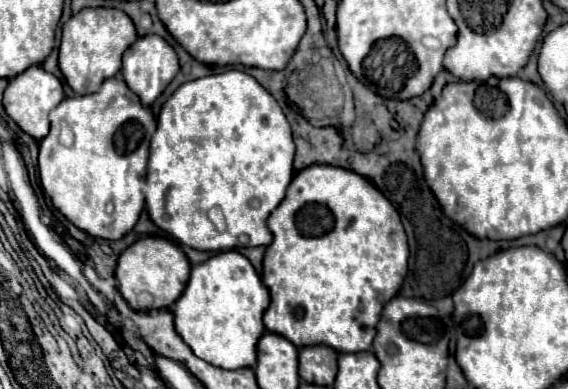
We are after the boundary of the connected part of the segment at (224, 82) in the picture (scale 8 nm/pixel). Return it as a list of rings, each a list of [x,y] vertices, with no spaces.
[[[226,71],[226,73],[220,73],[220,75],[208,75],[208,77],[202,77],[202,79],[196,79],[196,81],[188,81],[188,83],[184,83],[184,85],[180,85],[174,93],[172,93],[172,97],[164,103],[164,107],[162,107],[162,111],[158,116],[158,129],[156,129],[156,135],[154,135],[154,139],[152,139],[152,145],[148,147],[148,161],[146,161],[146,167],[142,167],[142,171],[140,171],[140,175],[142,175],[142,195],[144,195],[144,209],[140,211],[140,214],[144,211],[148,212],[150,219],[162,229],[162,231],[166,231],[168,235],[172,235],[176,241],[180,241],[182,245],[188,245],[188,247],[192,247],[192,249],[198,249],[198,251],[224,251],[224,249],[240,249],[240,247],[258,247],[258,245],[270,245],[272,243],[272,233],[270,233],[270,229],[266,227],[266,219],[268,219],[268,215],[280,205],[280,201],[284,199],[284,195],[286,195],[286,189],[288,189],[288,185],[290,185],[290,181],[292,181],[292,177],[294,175],[294,167],[293,160],[295,156],[295,143],[292,141],[292,131],[290,131],[290,123],[286,121],[286,117],[284,117],[284,113],[282,113],[282,109],[280,109],[280,105],[276,103],[276,99],[254,79],[254,77],[250,77],[250,75],[246,75],[246,73],[242,73],[242,71]]]

